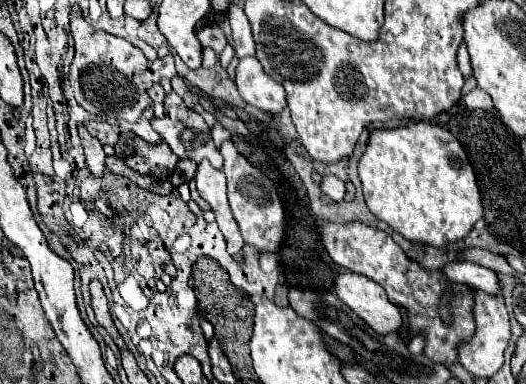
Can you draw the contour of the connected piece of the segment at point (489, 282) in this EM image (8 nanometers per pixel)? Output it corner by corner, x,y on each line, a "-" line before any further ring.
471,261
449,263
449,265
443,267
443,273
451,281
455,281
455,283
469,285
473,289
485,291
487,295
497,295
497,291
499,291
497,273
491,271
491,269
487,269
487,267
481,267
477,263
471,263

